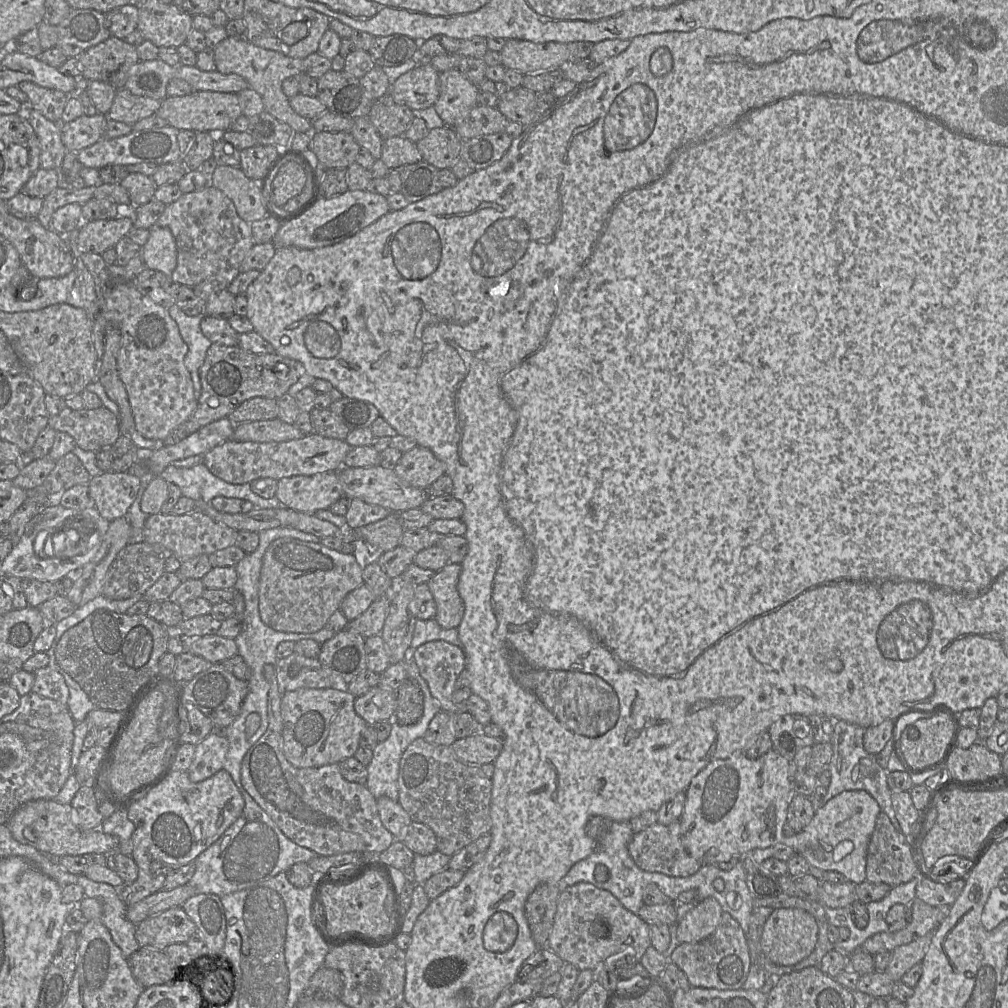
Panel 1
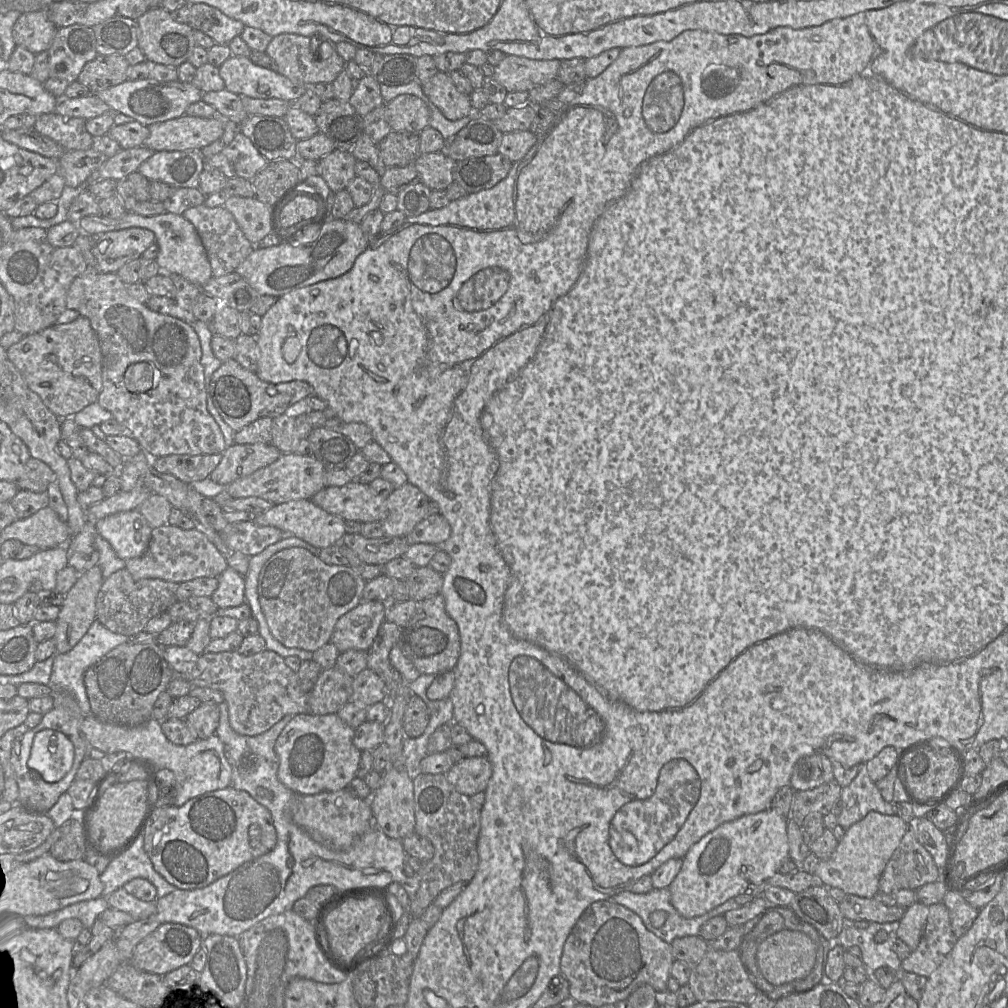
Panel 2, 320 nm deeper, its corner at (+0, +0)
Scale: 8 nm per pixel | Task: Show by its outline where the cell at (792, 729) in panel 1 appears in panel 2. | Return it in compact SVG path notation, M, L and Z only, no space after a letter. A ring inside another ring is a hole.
M824 754L799 759L792 771L790 785L794 790L808 790L834 780L832 760Z

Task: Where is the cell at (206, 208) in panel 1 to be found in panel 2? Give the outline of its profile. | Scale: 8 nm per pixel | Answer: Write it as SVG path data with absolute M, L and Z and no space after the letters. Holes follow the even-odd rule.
M205 204L189 208L182 216L195 227L209 259L213 277L234 272L251 254L255 246L246 238L234 216L224 207L207 207Z

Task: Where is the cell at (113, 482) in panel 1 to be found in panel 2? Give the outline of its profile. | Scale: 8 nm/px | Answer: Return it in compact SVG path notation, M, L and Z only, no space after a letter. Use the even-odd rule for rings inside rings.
M131 510L115 513L94 522L97 533L109 542L117 556L123 560L142 556L149 545L152 527L139 512Z

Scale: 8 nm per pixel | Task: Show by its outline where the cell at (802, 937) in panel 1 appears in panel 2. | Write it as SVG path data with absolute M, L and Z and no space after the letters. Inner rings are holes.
M783 929L758 947L757 964L769 984L781 985L810 974L817 959L816 944L800 931Z

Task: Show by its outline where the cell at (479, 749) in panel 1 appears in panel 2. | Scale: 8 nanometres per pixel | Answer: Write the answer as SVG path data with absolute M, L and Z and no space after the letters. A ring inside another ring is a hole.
M485 756L465 757L454 763L446 778L454 788L469 797L485 791L492 775L492 764Z

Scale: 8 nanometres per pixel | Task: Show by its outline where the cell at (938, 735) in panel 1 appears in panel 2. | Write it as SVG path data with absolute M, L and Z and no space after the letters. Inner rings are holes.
M915 749L903 761L906 786L918 803L930 803L947 795L958 783L960 770L952 755L935 754L928 749Z

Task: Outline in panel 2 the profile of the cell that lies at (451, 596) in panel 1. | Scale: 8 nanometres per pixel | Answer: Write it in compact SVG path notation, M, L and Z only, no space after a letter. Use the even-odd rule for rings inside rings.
M441 593L417 602L413 617L405 626L399 627L399 638L395 645L420 674L437 676L454 671L460 655L460 636L456 622L446 611Z

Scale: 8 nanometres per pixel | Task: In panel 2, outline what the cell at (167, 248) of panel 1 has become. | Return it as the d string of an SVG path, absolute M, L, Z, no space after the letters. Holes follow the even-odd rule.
M127 211L120 218L108 218L103 215L86 216L79 221L78 226L83 233L90 236L98 236L105 232L131 227L149 229L155 234L156 242L159 246L156 261L163 273L178 274L199 287L202 287L213 277L211 265L201 238L193 224L182 215L165 211L160 215L142 216L132 211Z

